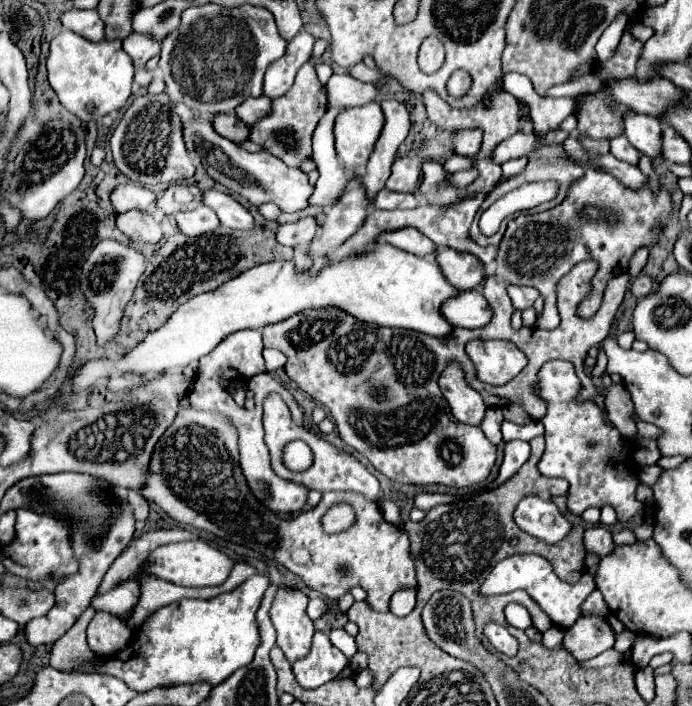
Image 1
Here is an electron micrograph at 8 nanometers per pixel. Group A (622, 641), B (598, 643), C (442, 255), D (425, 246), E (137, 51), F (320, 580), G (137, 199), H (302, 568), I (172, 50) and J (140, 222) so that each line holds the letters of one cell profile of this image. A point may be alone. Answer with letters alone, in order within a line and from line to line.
A
B
C
D
E
F H
G
I
J

